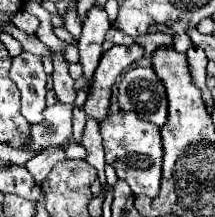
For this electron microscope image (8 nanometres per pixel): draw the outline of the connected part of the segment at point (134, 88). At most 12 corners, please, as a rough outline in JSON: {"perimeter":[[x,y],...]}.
{"perimeter":[[134,67],[118,105],[158,127],[168,97],[152,67]]}

